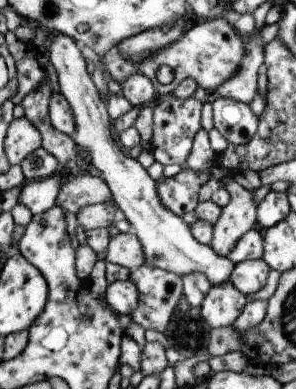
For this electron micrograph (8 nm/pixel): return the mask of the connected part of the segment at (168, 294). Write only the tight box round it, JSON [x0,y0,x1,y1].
[128,263,182,333]

